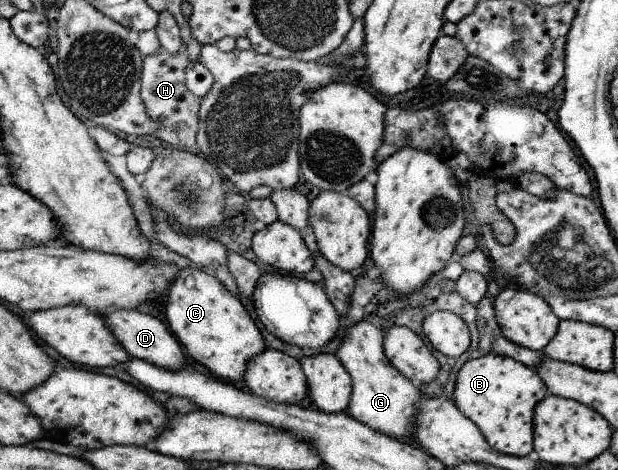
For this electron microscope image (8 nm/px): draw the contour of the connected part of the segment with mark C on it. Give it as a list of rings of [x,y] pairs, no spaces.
[[[185,267],[180,270],[180,274],[168,294],[165,322],[180,344],[188,349],[189,356],[207,368],[213,377],[233,385],[244,378],[248,363],[268,348],[261,331],[248,311],[239,298],[230,293],[228,287],[217,277],[198,268]]]

